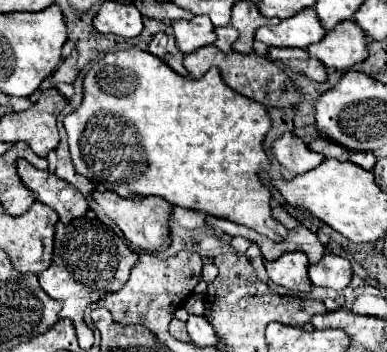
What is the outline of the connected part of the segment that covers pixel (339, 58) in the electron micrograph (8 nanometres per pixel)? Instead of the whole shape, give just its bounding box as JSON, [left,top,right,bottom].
[308,19,368,69]

